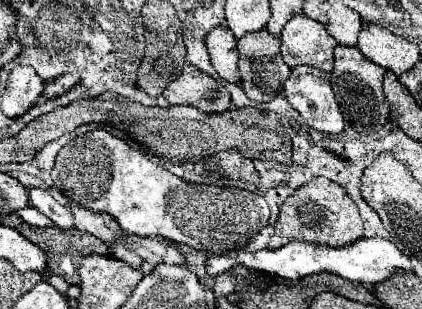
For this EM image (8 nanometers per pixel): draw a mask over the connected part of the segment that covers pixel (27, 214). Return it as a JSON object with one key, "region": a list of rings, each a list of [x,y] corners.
{"region":[[[24,207],[24,209],[18,211],[18,215],[20,215],[28,225],[34,225],[34,227],[50,227],[50,225],[52,225],[52,221],[50,221],[46,215],[42,215],[38,209],[34,209],[34,207]]]}

